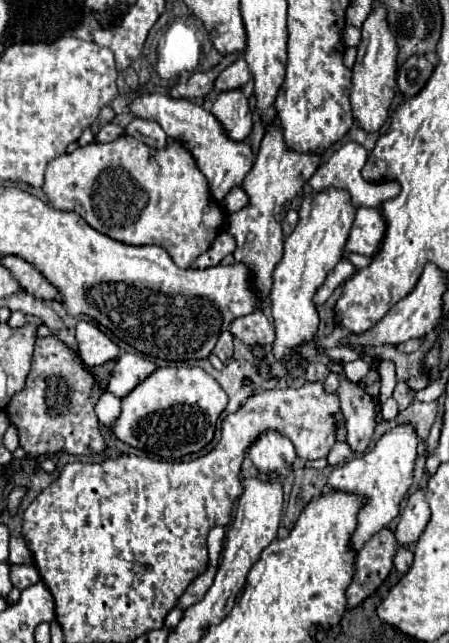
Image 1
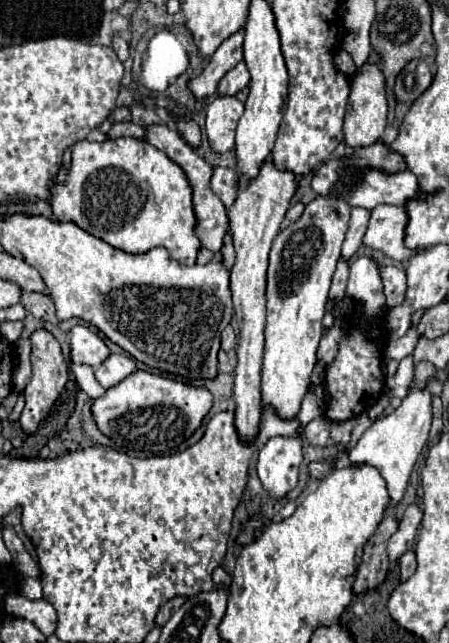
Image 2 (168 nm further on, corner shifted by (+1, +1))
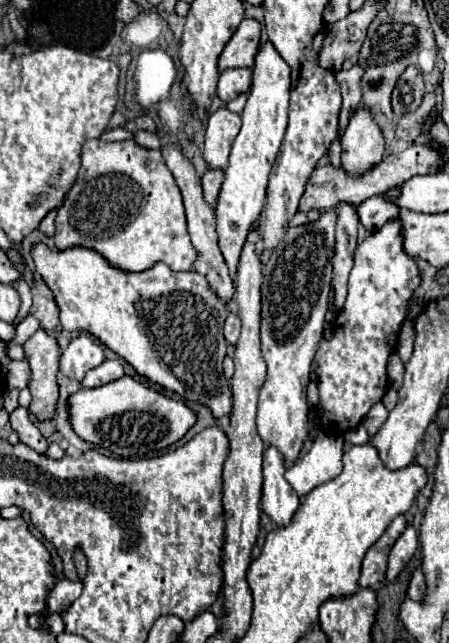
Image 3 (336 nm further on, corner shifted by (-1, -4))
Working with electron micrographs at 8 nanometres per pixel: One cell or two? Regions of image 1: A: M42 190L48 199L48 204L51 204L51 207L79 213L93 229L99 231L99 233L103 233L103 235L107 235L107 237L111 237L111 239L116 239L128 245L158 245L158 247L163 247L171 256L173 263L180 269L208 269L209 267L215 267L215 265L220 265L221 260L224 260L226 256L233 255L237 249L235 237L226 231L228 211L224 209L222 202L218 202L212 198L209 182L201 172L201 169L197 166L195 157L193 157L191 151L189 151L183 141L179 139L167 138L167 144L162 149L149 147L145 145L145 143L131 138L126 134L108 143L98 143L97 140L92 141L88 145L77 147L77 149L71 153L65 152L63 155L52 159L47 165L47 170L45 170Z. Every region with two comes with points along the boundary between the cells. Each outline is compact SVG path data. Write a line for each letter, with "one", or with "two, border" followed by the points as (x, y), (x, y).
A: two, border (225, 230), (207, 249), (190, 267)

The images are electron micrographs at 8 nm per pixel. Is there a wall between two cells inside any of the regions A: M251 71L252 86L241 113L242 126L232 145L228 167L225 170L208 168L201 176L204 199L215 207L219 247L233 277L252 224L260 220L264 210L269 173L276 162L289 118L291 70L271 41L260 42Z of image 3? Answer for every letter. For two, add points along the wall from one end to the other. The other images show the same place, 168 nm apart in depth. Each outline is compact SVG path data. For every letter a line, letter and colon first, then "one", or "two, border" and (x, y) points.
A: two, border (224, 170), (220, 188), (215, 206)

